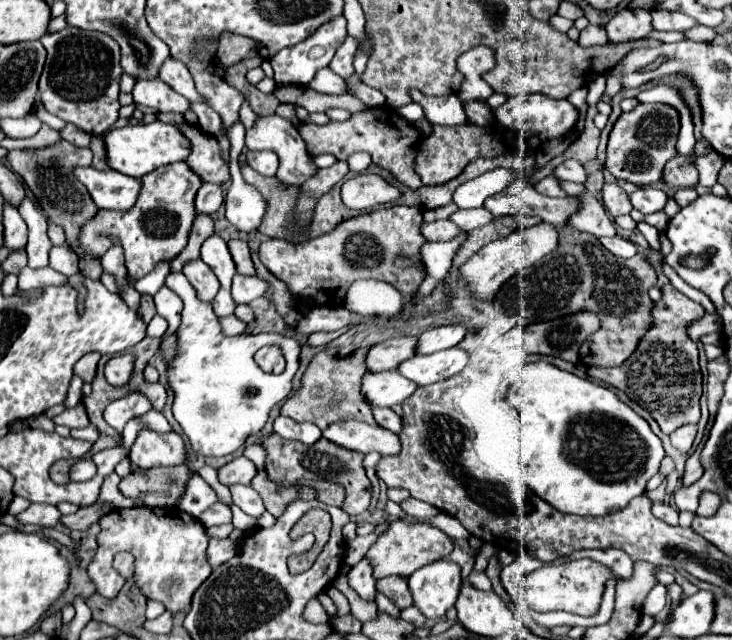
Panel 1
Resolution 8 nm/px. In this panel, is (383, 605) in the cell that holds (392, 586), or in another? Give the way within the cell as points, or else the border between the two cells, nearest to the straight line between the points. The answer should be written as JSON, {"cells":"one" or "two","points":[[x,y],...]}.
{"cells":"two","points":[[377,591],[384,592],[384,595],[387,595],[398,606],[398,609],[401,610]]}

